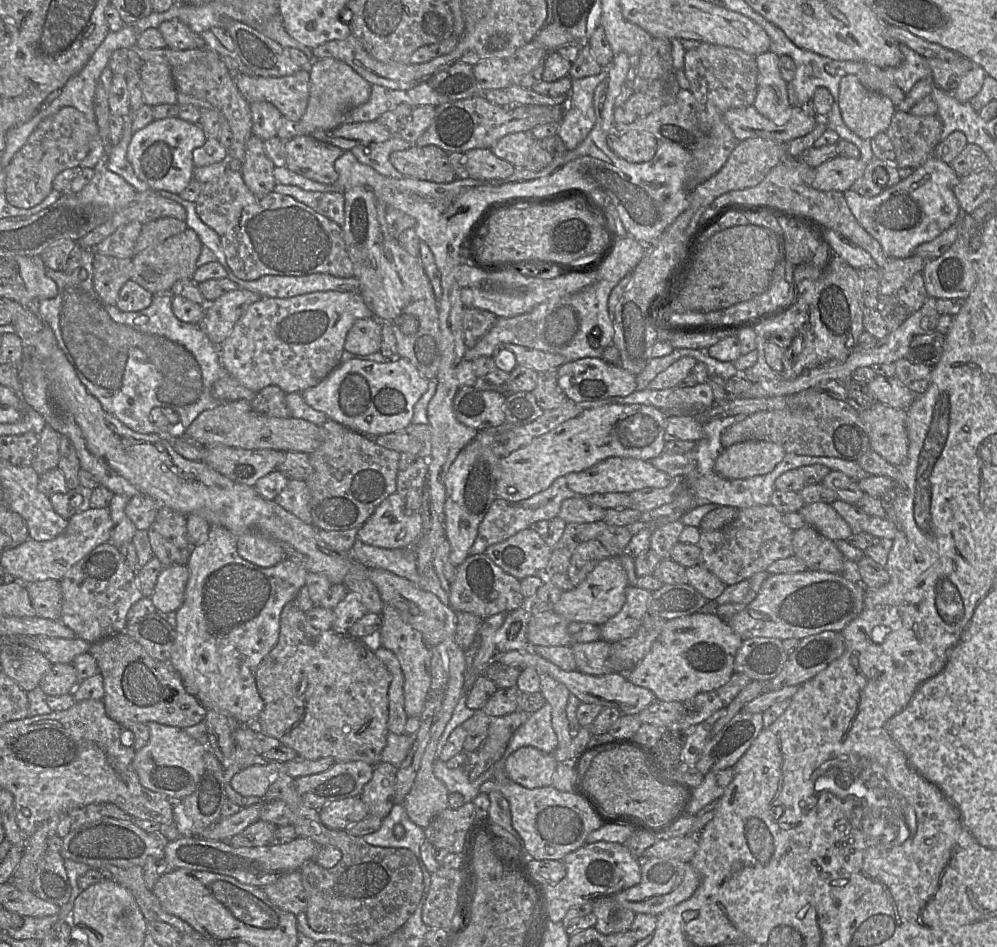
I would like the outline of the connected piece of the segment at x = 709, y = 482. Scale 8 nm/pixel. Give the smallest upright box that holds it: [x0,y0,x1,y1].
[643,414,869,528]

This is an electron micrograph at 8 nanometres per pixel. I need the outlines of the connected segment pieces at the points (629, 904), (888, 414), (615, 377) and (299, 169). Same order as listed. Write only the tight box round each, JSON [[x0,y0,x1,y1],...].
[[612,858,701,915],[859,402,909,468],[557,358,636,402],[284,135,342,185]]

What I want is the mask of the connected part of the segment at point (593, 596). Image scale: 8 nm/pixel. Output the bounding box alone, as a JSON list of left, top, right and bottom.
[552,556,628,626]

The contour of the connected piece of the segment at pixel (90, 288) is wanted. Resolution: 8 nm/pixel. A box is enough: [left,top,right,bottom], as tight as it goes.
[35,248,227,438]

